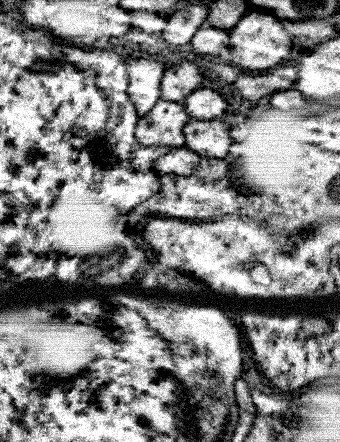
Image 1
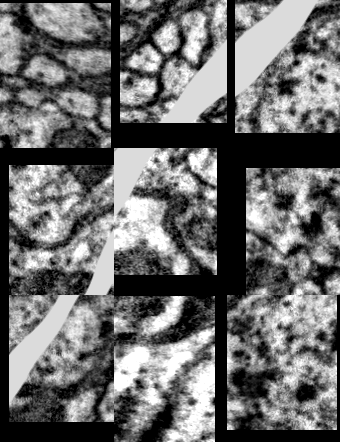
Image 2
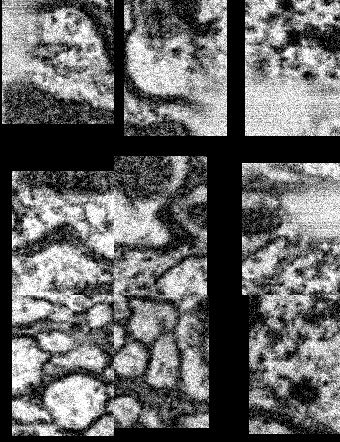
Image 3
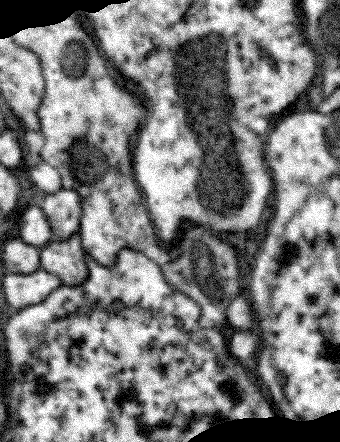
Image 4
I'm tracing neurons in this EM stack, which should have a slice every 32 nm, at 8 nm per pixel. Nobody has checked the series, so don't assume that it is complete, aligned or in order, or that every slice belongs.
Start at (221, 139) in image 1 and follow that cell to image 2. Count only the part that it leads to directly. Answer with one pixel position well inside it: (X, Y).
(129, 90)

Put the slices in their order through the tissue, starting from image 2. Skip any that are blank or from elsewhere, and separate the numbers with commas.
2, 4, 3, 1

